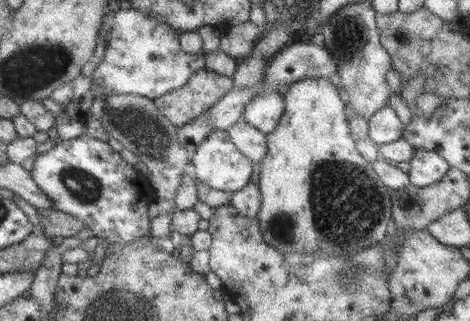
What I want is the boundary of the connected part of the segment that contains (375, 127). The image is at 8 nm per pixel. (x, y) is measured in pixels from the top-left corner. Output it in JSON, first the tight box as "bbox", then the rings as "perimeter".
{"bbox":[367,105,402,145],"perimeter":[[[387,105],[378,109],[367,121],[369,138],[377,145],[394,142],[402,138],[402,123]]]}

